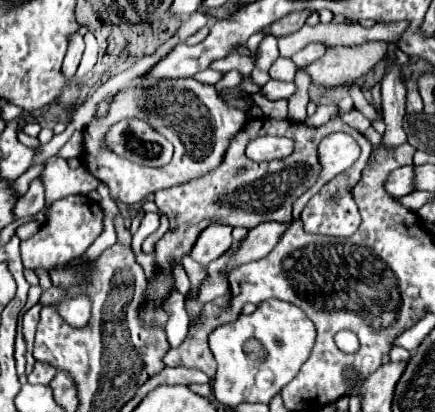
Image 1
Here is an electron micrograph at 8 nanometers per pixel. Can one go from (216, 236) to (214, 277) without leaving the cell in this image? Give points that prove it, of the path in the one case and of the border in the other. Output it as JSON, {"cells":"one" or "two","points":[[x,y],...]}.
{"cells":"two","points":[[207,267],[212,261],[221,258],[226,251],[229,251],[233,247],[233,242]]}

